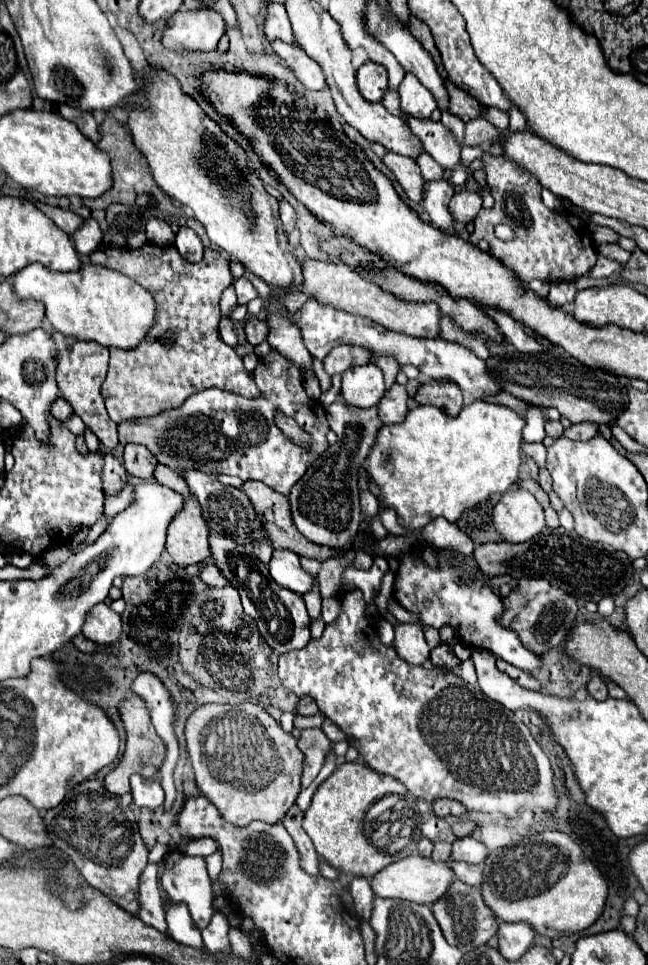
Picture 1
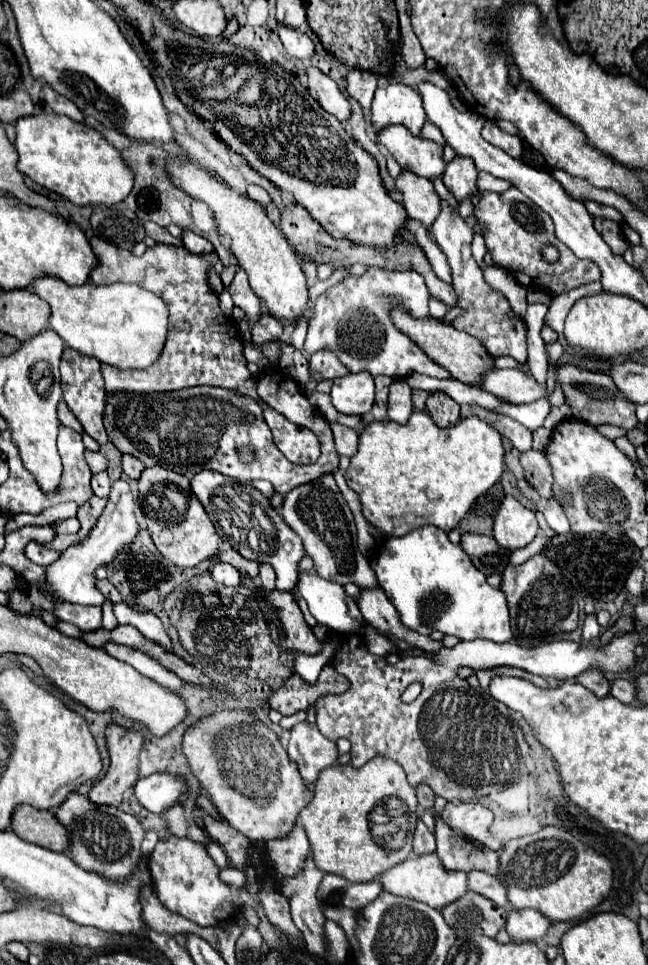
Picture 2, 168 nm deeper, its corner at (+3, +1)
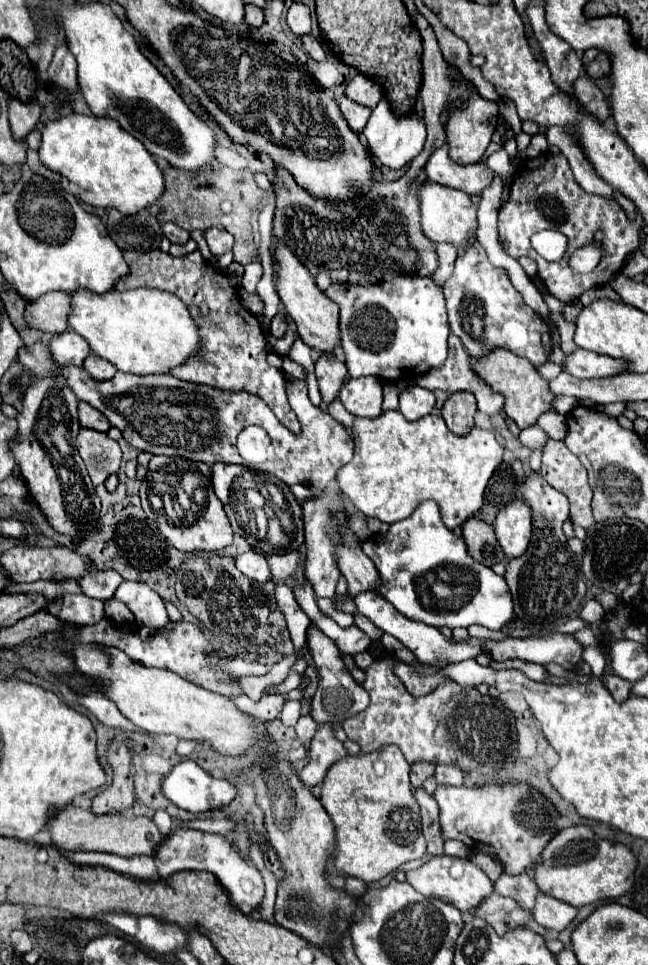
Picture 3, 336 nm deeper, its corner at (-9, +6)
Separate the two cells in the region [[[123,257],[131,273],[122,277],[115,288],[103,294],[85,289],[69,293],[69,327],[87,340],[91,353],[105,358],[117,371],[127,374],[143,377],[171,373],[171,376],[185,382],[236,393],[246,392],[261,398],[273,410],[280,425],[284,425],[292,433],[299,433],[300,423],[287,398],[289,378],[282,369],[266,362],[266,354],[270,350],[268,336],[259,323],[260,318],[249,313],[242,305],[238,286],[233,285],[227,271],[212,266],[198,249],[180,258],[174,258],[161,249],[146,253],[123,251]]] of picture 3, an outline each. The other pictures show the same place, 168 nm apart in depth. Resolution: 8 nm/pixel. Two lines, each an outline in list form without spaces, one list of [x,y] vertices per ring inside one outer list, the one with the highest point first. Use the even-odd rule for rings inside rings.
[[[161,249],[149,250],[146,253],[123,251],[123,257],[131,273],[116,283],[115,289],[134,290],[138,288],[157,289],[178,295],[186,304],[190,315],[196,321],[201,334],[201,350],[184,363],[171,370],[175,376],[185,382],[212,386],[230,392],[246,392],[253,397],[261,398],[269,409],[273,410],[280,425],[292,433],[299,433],[296,413],[292,411],[287,398],[289,378],[280,368],[266,362],[270,350],[268,336],[260,325],[260,318],[249,313],[242,305],[238,286],[233,285],[227,271],[212,266],[209,260],[201,256],[199,250],[174,258]]]
[[[111,288],[103,294],[80,289],[69,293],[71,313],[69,327],[85,338],[91,353],[105,358],[116,367],[117,371],[138,376],[168,375],[175,367],[184,365],[190,357],[195,357],[201,350],[201,334],[190,311],[183,300],[172,292],[157,289],[138,288],[118,290]]]

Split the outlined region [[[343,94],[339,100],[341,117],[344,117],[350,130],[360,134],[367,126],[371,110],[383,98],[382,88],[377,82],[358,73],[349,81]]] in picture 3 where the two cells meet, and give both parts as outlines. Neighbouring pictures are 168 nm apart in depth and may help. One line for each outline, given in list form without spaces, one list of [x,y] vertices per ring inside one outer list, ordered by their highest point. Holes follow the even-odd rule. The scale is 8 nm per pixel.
[[[359,73],[349,81],[343,94],[349,101],[356,102],[359,106],[365,106],[369,110],[374,110],[383,98],[380,84]]]
[[[344,96],[339,101],[341,117],[344,117],[344,121],[348,123],[349,129],[356,134],[363,132],[370,118],[371,110],[365,106],[357,105],[356,102],[349,101]]]

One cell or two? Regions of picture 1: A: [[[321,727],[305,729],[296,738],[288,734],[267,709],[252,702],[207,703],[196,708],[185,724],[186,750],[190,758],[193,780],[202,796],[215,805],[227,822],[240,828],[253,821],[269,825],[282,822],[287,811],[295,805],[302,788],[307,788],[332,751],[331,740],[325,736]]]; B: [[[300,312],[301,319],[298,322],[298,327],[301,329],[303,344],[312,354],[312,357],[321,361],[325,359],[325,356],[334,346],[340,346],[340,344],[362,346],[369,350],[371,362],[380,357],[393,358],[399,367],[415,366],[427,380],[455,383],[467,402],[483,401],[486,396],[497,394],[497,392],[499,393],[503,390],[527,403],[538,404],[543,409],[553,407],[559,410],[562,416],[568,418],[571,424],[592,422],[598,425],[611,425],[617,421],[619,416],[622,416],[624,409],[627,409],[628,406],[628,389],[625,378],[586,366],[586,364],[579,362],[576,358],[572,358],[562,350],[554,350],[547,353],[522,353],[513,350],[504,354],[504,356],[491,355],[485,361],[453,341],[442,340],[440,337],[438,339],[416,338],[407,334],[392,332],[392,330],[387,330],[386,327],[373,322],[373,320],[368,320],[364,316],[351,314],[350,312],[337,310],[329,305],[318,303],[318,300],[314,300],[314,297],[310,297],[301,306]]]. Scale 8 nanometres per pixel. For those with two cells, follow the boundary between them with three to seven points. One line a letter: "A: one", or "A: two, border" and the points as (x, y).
A: two, border (297, 738), (296, 746), (304, 756), (300, 778), (302, 787)
B: two, border (486, 361), (487, 371), (502, 389)

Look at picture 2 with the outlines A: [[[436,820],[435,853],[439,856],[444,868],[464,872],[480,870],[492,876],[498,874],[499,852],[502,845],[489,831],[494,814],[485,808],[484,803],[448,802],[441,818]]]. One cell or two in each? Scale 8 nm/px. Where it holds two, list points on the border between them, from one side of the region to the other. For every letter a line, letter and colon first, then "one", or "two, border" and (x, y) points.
A: two, border (441, 817), (457, 832), (498, 852)

